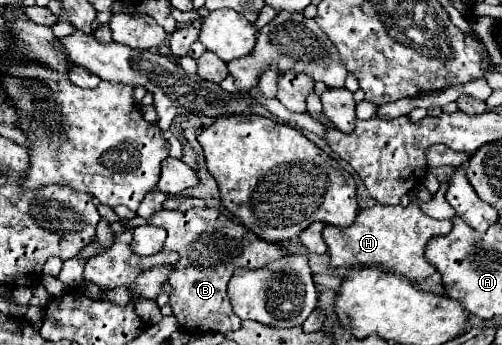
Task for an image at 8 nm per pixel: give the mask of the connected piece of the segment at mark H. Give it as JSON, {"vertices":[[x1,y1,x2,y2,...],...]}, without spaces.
{"vertices":[[375,204,373,208,361,210,355,222,349,228,325,226,323,238,327,242,331,254,331,266,381,266,393,274,405,276,409,280,425,280,435,274,435,266,425,260,425,246,435,236,445,236,451,232,451,220,435,220,421,212,417,204,409,204,403,208]]}

